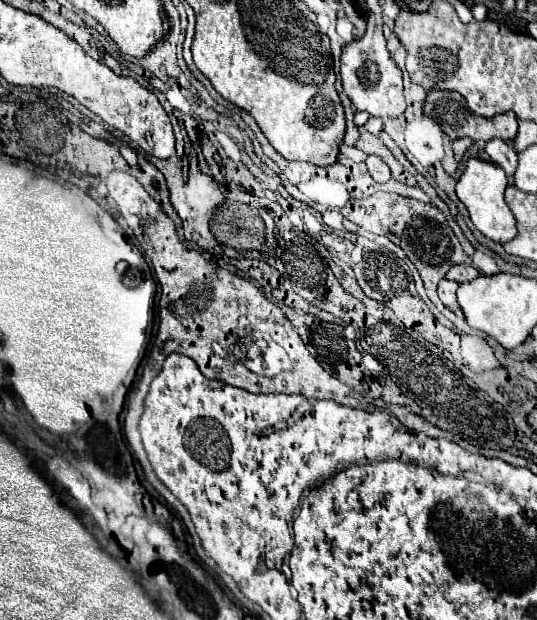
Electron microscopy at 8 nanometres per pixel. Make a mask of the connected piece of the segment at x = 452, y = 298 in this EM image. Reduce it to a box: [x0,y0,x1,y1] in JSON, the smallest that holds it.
[438,279,460,311]

